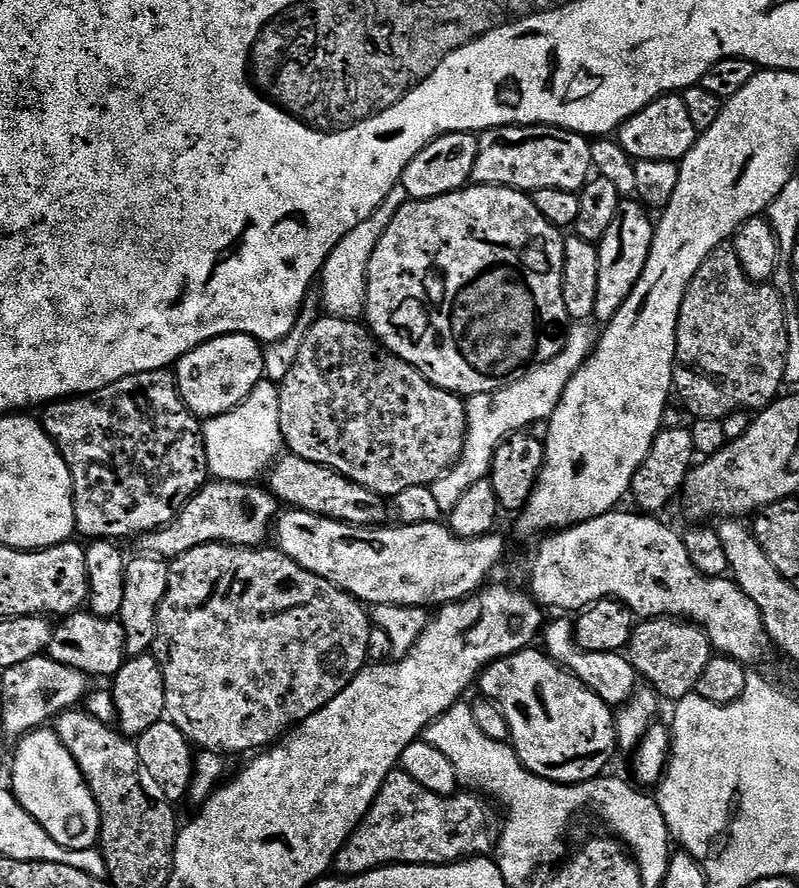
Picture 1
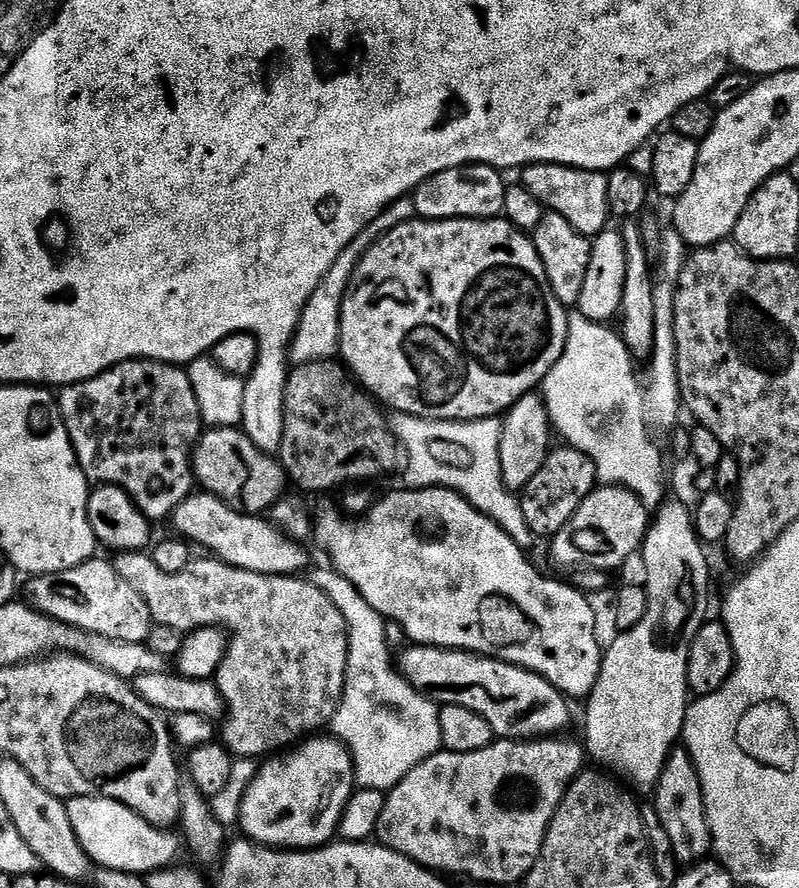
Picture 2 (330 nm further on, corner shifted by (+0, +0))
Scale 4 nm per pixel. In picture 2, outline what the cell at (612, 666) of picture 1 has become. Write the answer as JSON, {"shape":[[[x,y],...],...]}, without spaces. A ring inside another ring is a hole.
{"shape":[[[408,488],[404,492],[392,492],[375,501],[367,512],[359,518],[345,518],[341,509],[320,508],[314,512],[314,543],[329,556],[331,567],[342,573],[358,590],[358,594],[367,602],[373,610],[385,621],[393,620],[402,626],[408,635],[409,641],[416,646],[427,646],[430,648],[455,648],[462,652],[474,652],[481,656],[491,656],[498,660],[504,660],[507,664],[516,664],[519,668],[529,668],[537,672],[542,678],[546,678],[565,697],[581,696],[587,698],[592,695],[594,686],[598,682],[600,673],[600,661],[602,659],[602,644],[596,637],[596,612],[587,595],[579,587],[571,588],[560,580],[551,580],[543,576],[534,565],[528,561],[529,553],[506,534],[486,514],[479,512],[465,496],[450,490],[449,488]]]}

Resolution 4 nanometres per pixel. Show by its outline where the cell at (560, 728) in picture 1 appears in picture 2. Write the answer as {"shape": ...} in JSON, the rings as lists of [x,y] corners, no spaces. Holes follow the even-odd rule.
{"shape":[[[408,646],[399,653],[398,667],[405,678],[412,683],[423,696],[435,700],[437,705],[453,704],[466,706],[490,722],[493,733],[505,740],[535,740],[552,738],[568,724],[568,704],[564,693],[552,685],[546,678],[529,668],[519,668],[516,664],[507,664],[491,656],[481,656],[474,652],[462,652],[455,648],[430,648],[427,646]]]}

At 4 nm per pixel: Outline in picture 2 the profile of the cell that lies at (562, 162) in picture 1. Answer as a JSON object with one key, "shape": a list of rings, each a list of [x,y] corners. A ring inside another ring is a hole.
{"shape":[[[530,164],[523,169],[522,183],[549,212],[562,214],[582,235],[596,237],[609,227],[608,177],[602,172],[587,172],[584,168],[571,168],[565,164]]]}

